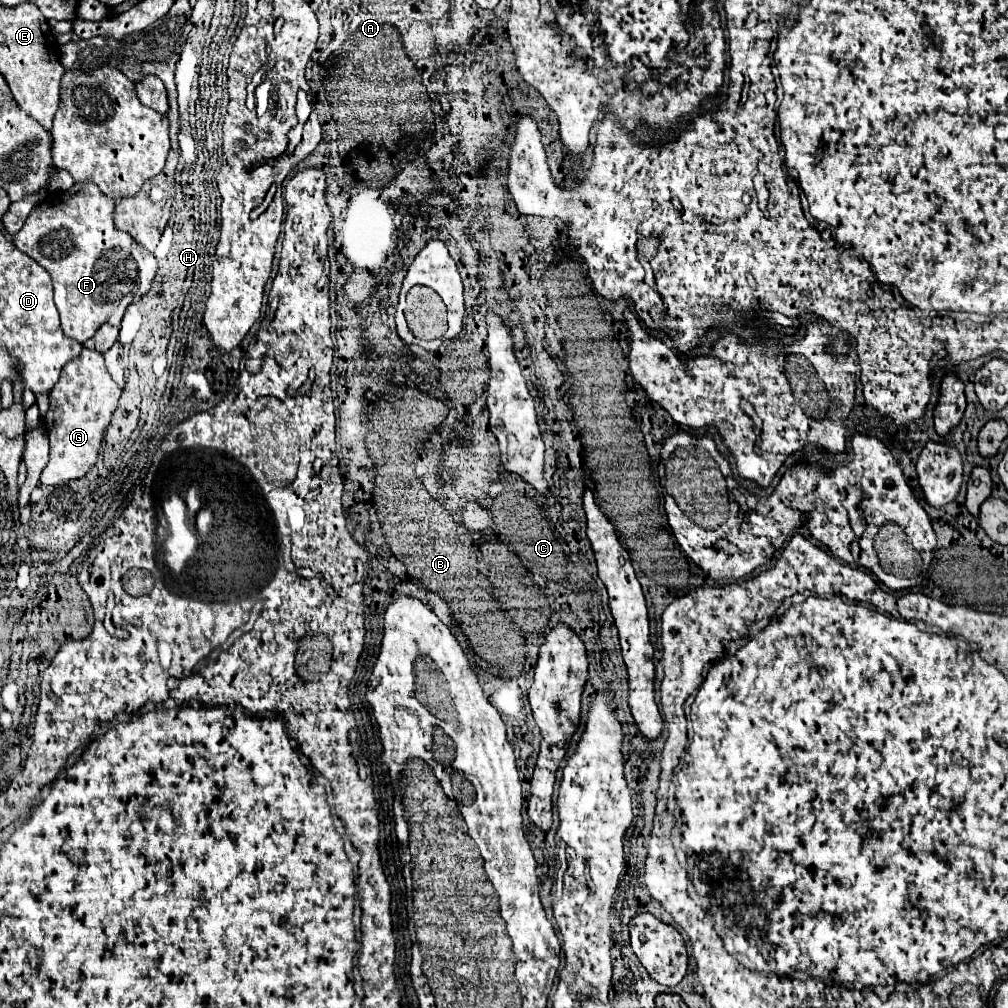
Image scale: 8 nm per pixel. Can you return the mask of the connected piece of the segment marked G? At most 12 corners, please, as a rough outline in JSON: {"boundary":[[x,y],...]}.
{"boundary":[[83,348],[49,392],[41,484],[93,468],[121,388]]}

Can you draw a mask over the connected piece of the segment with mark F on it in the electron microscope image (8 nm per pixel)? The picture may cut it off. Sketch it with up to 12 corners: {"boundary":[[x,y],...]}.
{"boundary":[[93,182],[45,198],[13,244],[53,278],[65,336],[119,326],[157,260]]}

